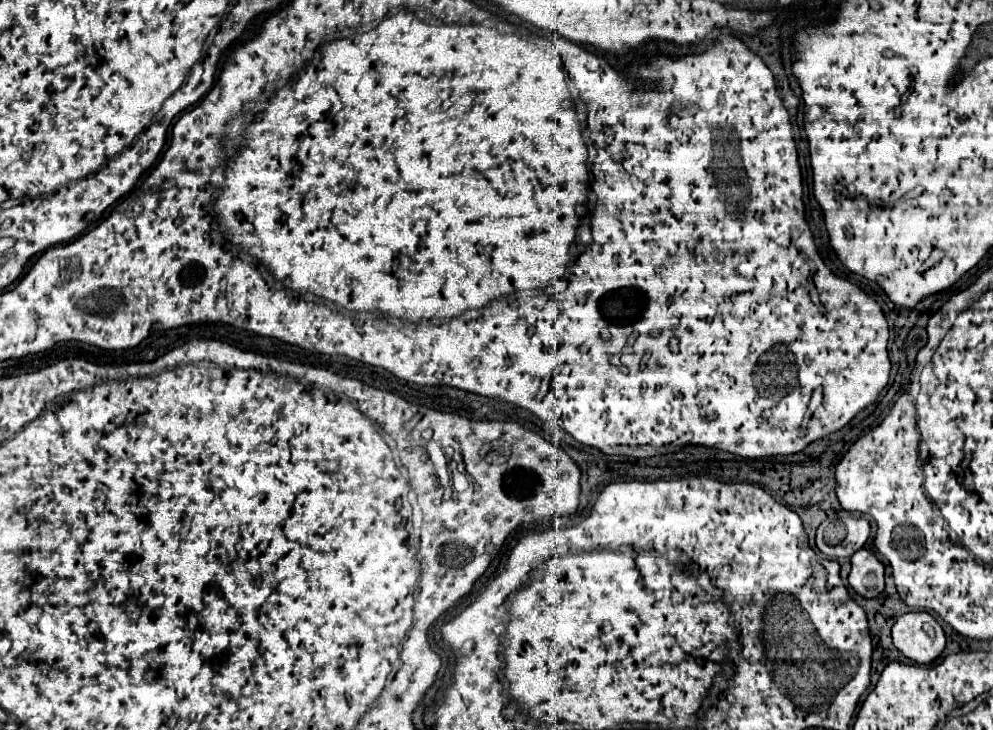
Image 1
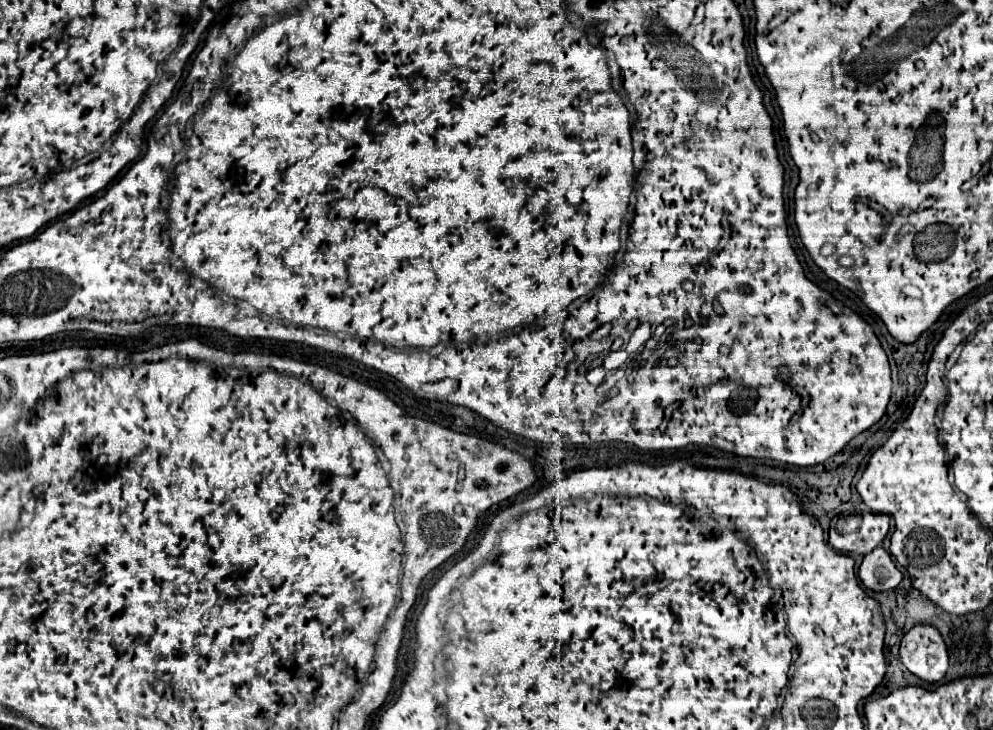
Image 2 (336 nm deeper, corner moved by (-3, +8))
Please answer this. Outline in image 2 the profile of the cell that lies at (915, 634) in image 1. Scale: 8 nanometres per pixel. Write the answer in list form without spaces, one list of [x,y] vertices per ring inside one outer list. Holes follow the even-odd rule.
[[[915,626],[901,640],[903,666],[923,682],[939,682],[949,664],[947,646],[933,626]]]

